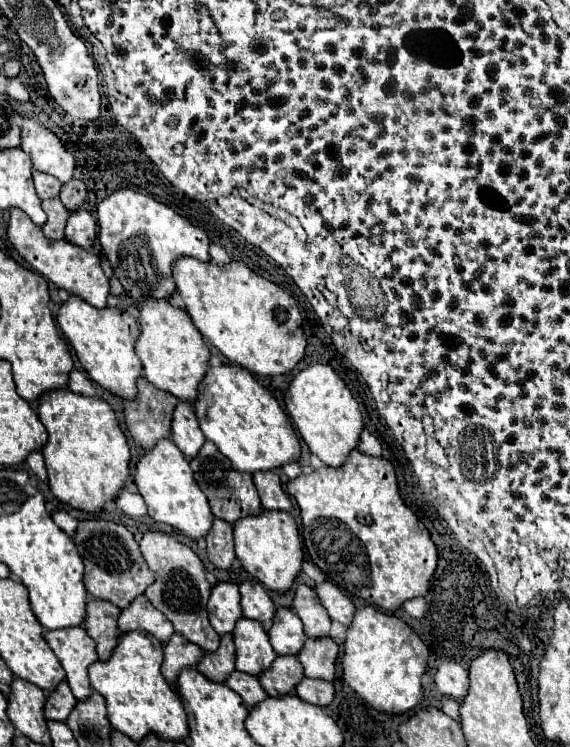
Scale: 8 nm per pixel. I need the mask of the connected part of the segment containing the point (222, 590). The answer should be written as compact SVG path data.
M219 583L211 591L209 599L209 621L219 635L233 633L235 623L243 617L239 587L233 583Z

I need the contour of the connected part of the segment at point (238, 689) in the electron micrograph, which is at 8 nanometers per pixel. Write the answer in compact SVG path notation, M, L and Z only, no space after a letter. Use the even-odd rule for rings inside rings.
M233 671L229 675L227 687L231 687L235 693L239 693L241 699L247 703L247 707L255 707L267 697L267 693L263 691L263 687L261 687L257 677L241 673L241 671Z

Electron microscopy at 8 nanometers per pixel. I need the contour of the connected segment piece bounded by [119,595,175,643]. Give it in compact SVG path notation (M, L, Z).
M145 595L135 599L127 609L121 611L119 629L121 633L129 631L151 633L161 643L167 643L167 639L171 639L171 635L175 633L171 623L167 623L167 617L161 611L155 611L155 607L151 607L151 603L145 599Z

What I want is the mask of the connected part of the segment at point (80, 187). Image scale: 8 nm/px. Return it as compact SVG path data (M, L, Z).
M71 179L69 183L65 183L61 187L61 195L59 195L61 203L69 209L69 211L77 211L85 199L87 199L87 187L81 179Z

